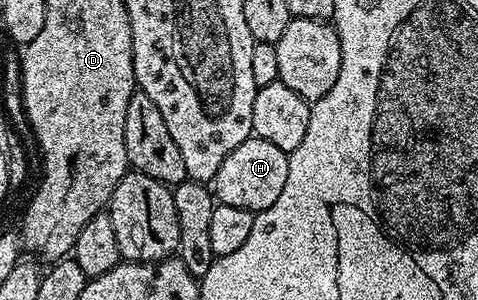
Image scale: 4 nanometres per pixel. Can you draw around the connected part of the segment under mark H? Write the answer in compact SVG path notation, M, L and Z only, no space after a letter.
M258 137L247 138L238 148L222 160L222 168L218 168L214 179L214 197L219 204L230 204L234 208L246 208L259 212L270 208L282 188L286 188L288 175L288 154L282 148L274 148L270 140Z

